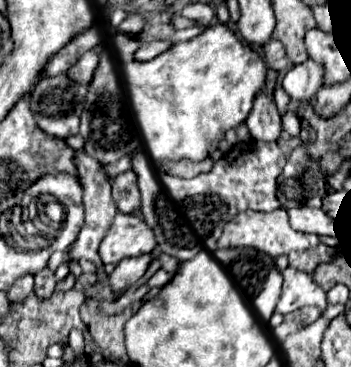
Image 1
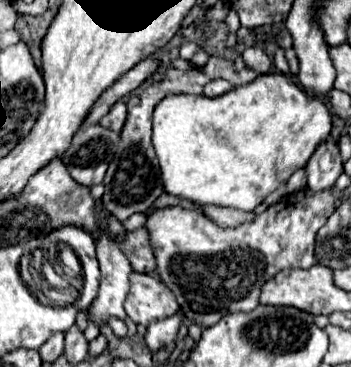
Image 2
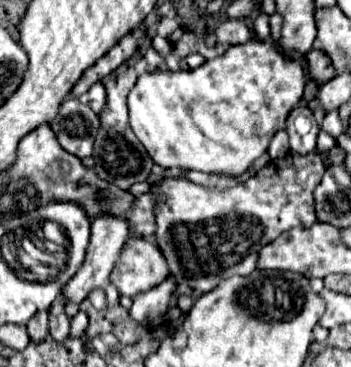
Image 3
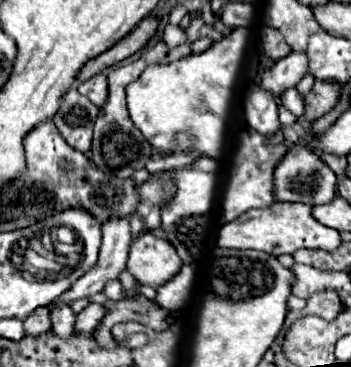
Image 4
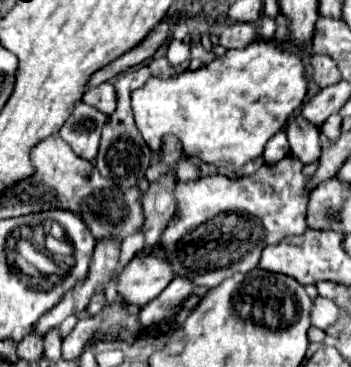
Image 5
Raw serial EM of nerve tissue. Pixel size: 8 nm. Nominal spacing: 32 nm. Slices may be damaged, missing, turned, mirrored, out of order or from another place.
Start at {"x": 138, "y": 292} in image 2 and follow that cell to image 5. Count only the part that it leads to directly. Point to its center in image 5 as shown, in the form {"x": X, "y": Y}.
{"x": 145, "y": 279}

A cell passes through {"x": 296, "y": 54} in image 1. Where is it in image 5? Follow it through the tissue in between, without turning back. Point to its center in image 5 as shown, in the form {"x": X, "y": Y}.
{"x": 334, "y": 38}

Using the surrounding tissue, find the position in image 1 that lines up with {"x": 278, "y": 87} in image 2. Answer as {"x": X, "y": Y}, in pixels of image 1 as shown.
{"x": 219, "y": 39}

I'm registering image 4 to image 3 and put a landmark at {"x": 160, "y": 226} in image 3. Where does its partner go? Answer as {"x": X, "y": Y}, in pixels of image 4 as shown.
{"x": 162, "y": 219}

